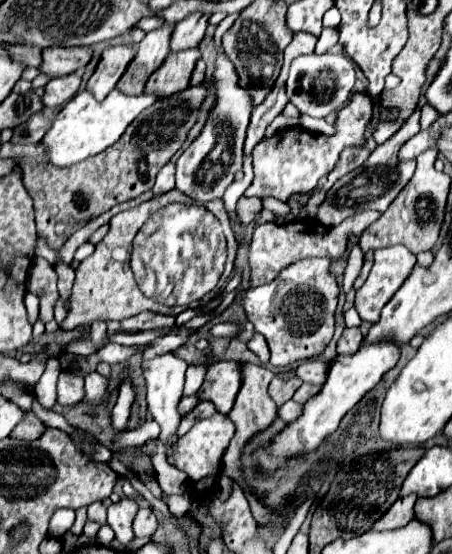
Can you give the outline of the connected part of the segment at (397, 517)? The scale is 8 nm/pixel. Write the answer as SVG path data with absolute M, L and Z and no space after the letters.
M407 495L397 499L395 505L391 505L391 509L373 525L375 531L389 531L389 529L399 529L403 525L407 525L415 513L413 513L413 505L417 501L417 495Z

